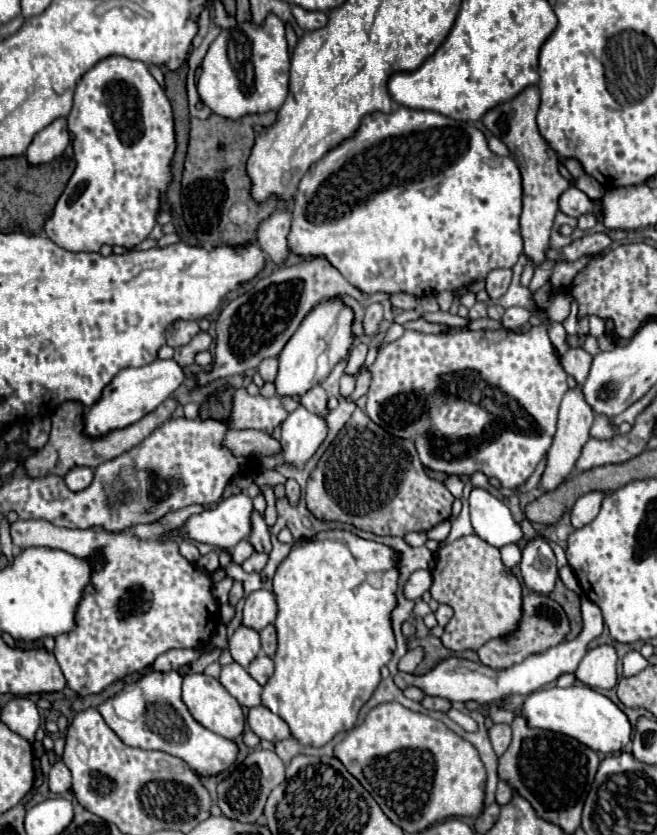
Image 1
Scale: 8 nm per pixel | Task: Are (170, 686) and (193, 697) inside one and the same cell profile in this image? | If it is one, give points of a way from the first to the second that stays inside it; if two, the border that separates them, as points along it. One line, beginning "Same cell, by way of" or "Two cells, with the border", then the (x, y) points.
Two cells, with the border (183, 677), (181, 698), (188, 711), (192, 714), (192, 717), (200, 725), (212, 731), (212, 733), (217, 733), (226, 739), (234, 740)

